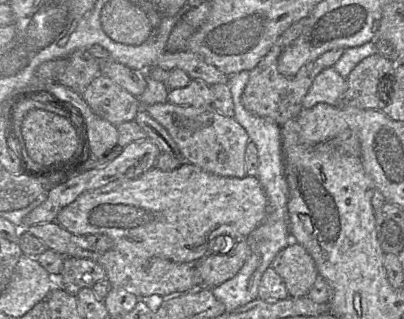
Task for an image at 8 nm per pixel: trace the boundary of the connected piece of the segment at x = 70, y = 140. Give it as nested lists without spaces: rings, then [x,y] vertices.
[[[29,110],[22,120],[21,133],[28,156],[39,165],[68,159],[78,145],[70,120],[46,110]]]

